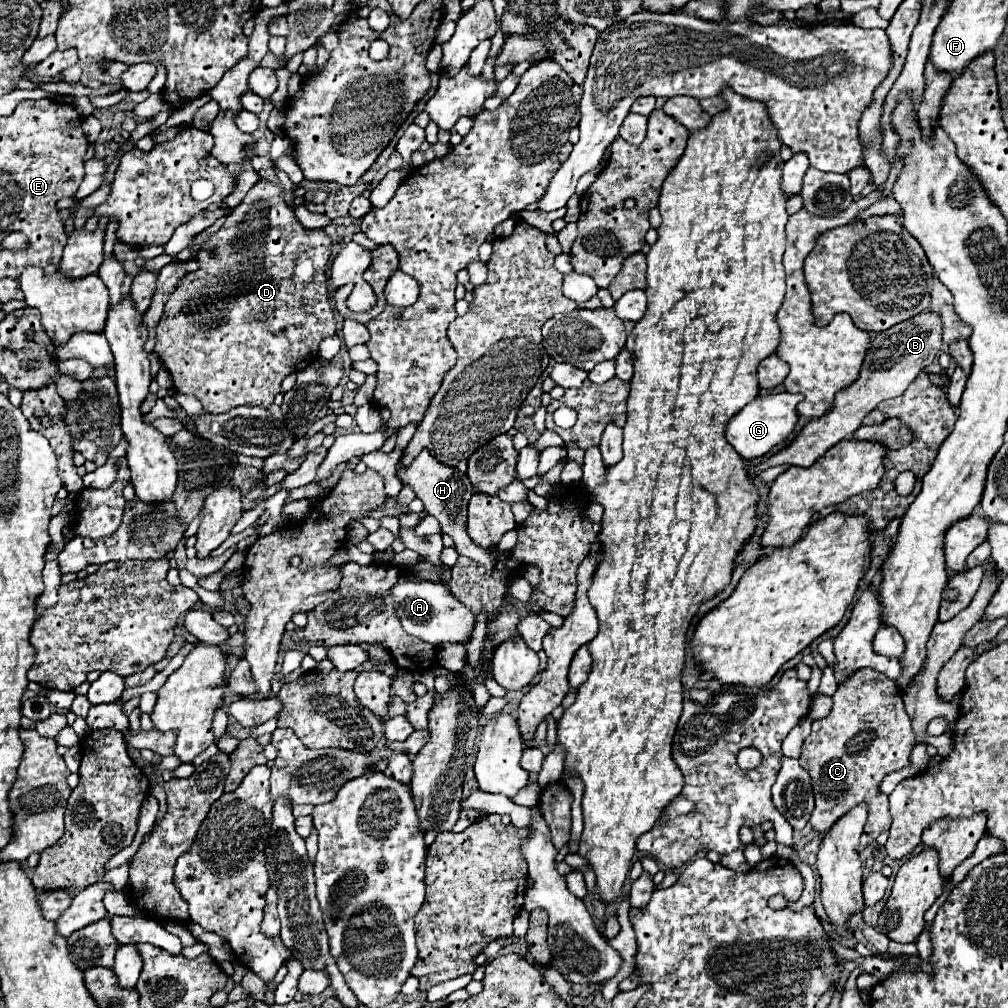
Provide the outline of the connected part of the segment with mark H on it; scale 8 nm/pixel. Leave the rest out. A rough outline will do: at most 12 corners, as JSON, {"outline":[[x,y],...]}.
{"outline":[[428,449],[396,475],[454,539],[456,551],[488,571],[490,549],[466,533],[474,489]]}

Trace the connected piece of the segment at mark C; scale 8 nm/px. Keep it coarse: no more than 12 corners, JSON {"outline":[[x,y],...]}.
{"outline":[[860,669],[838,685],[798,759],[820,833],[916,745],[902,691]]}

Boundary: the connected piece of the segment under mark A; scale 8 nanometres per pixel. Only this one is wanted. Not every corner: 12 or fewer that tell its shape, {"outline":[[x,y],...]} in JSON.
{"outline":[[404,571],[388,595],[408,635],[466,643],[476,619],[446,589]]}

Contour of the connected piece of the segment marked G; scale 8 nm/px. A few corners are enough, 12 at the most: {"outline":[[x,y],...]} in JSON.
{"outline":[[802,393],[754,397],[726,423],[744,459],[794,431]]}

